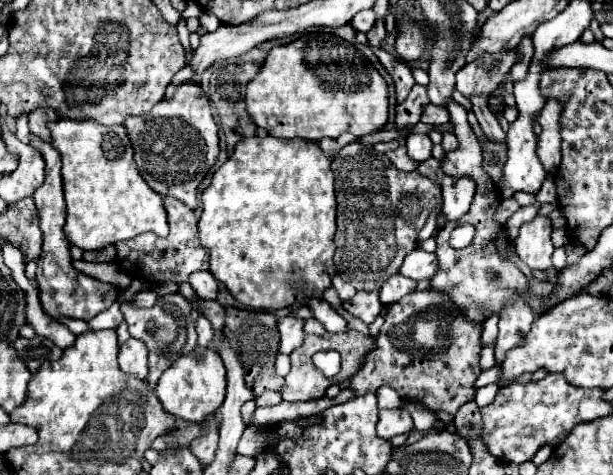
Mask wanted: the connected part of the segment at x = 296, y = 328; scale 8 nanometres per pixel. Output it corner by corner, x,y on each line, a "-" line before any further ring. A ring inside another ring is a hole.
292,317
278,319
278,333
280,333
280,353
286,355
292,353
304,341
302,319
292,319

